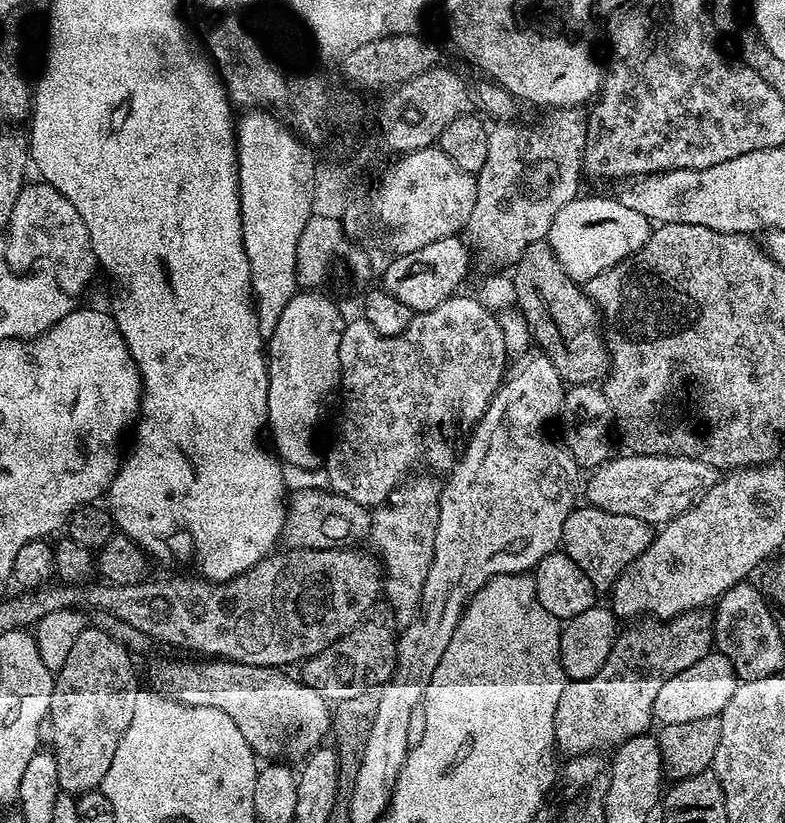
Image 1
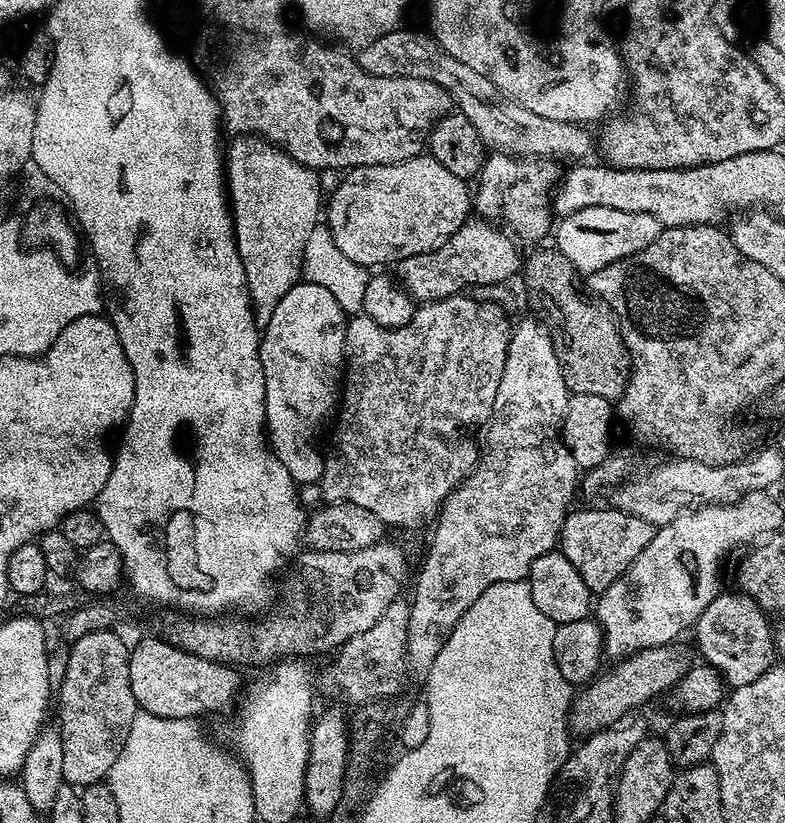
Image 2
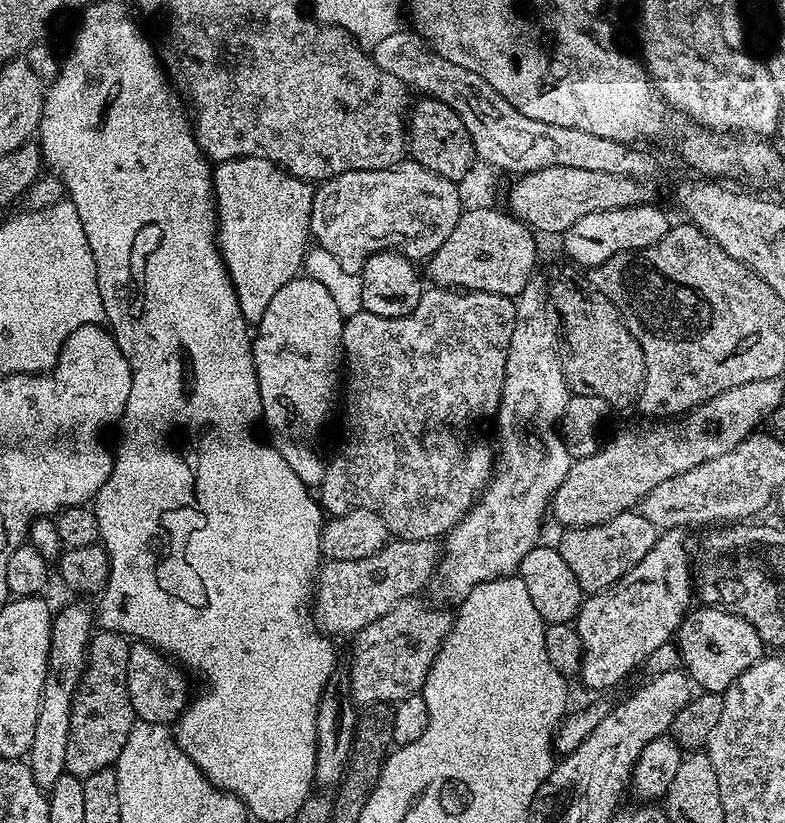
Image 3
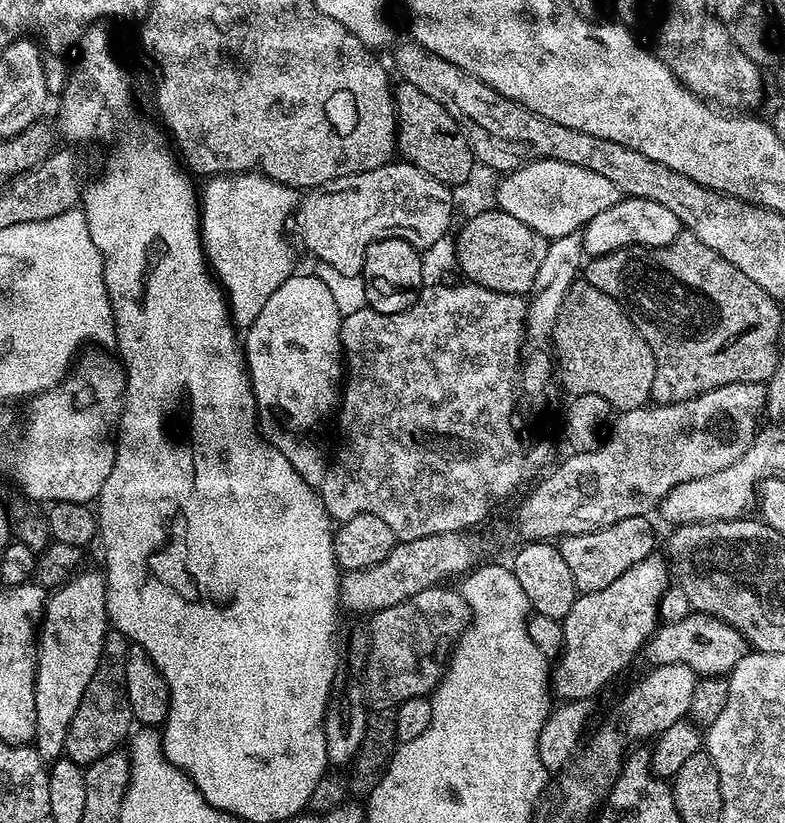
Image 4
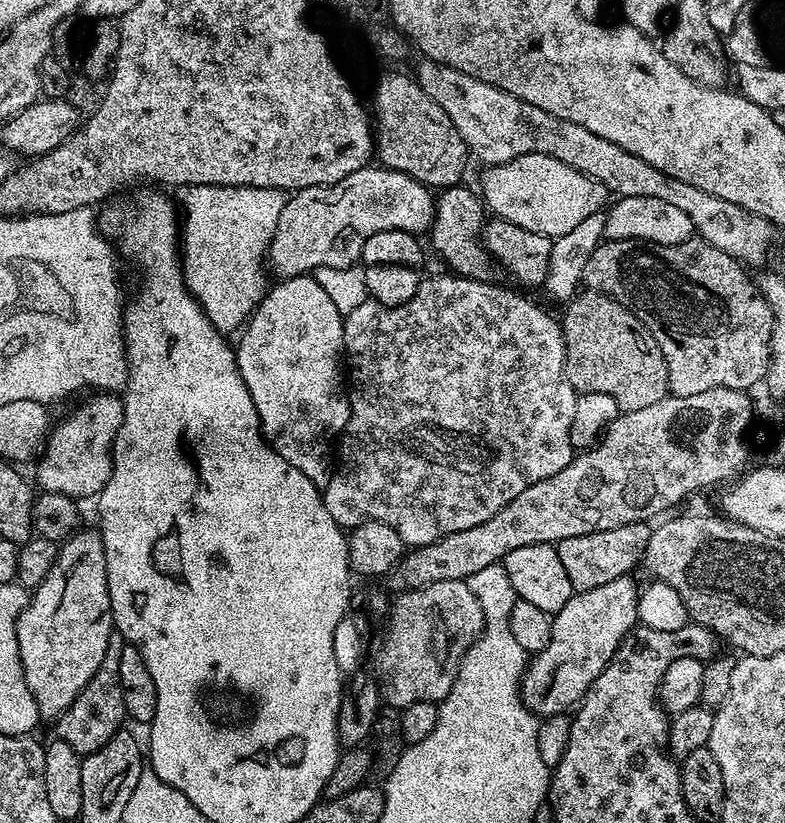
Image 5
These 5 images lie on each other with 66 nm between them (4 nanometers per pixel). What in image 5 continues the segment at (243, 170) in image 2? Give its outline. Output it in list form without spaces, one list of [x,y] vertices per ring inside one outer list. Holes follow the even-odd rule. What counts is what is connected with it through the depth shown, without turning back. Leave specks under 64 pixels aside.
[[[189,184],[183,192],[184,285],[219,332],[235,333],[264,299],[265,260],[274,238],[274,226],[278,226],[278,214],[282,214],[285,193],[279,188],[209,184]]]

